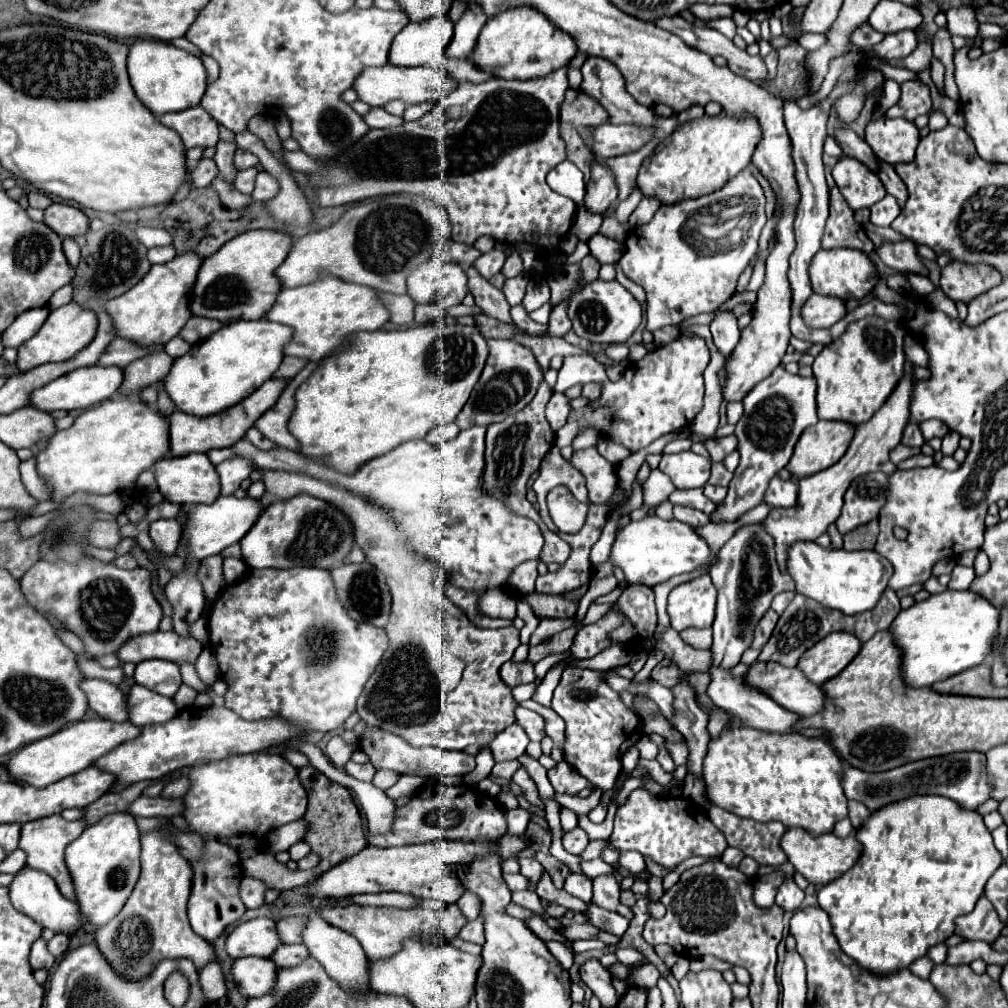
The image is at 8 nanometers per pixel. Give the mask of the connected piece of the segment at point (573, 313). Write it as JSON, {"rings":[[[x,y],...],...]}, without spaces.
{"rings":[[[595,280],[595,282],[587,284],[583,290],[575,292],[569,298],[567,314],[573,322],[573,332],[577,336],[581,336],[589,342],[599,342],[599,344],[627,342],[643,320],[641,304],[617,280],[611,280],[611,282]]]}

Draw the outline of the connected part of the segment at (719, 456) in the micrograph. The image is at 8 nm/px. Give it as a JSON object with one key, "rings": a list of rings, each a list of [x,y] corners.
{"rings":[[[731,434],[731,436],[723,436],[723,438],[715,438],[715,440],[713,440],[713,438],[703,440],[703,444],[705,444],[705,448],[709,450],[713,462],[723,460],[727,454],[731,454],[731,452],[737,448],[737,440],[735,440],[733,434]]]}

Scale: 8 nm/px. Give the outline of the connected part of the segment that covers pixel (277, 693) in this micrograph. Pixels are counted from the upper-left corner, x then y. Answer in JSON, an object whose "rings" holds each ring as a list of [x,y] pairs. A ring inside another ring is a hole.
{"rings":[[[325,568],[251,570],[241,582],[225,586],[211,606],[209,628],[209,644],[219,660],[221,678],[227,684],[227,708],[245,720],[283,716],[321,732],[339,728],[355,712],[363,684],[373,674],[389,642],[383,628],[347,616],[347,610],[339,604],[331,574]],[[257,620],[259,628],[253,628]]]}

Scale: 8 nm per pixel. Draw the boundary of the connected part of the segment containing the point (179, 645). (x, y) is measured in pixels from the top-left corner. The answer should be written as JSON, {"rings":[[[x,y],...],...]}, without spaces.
{"rings":[[[153,632],[131,638],[117,652],[121,662],[139,664],[143,660],[169,660],[175,664],[185,664],[185,650],[191,658],[197,658],[203,644],[191,636],[179,636],[175,632]]]}

